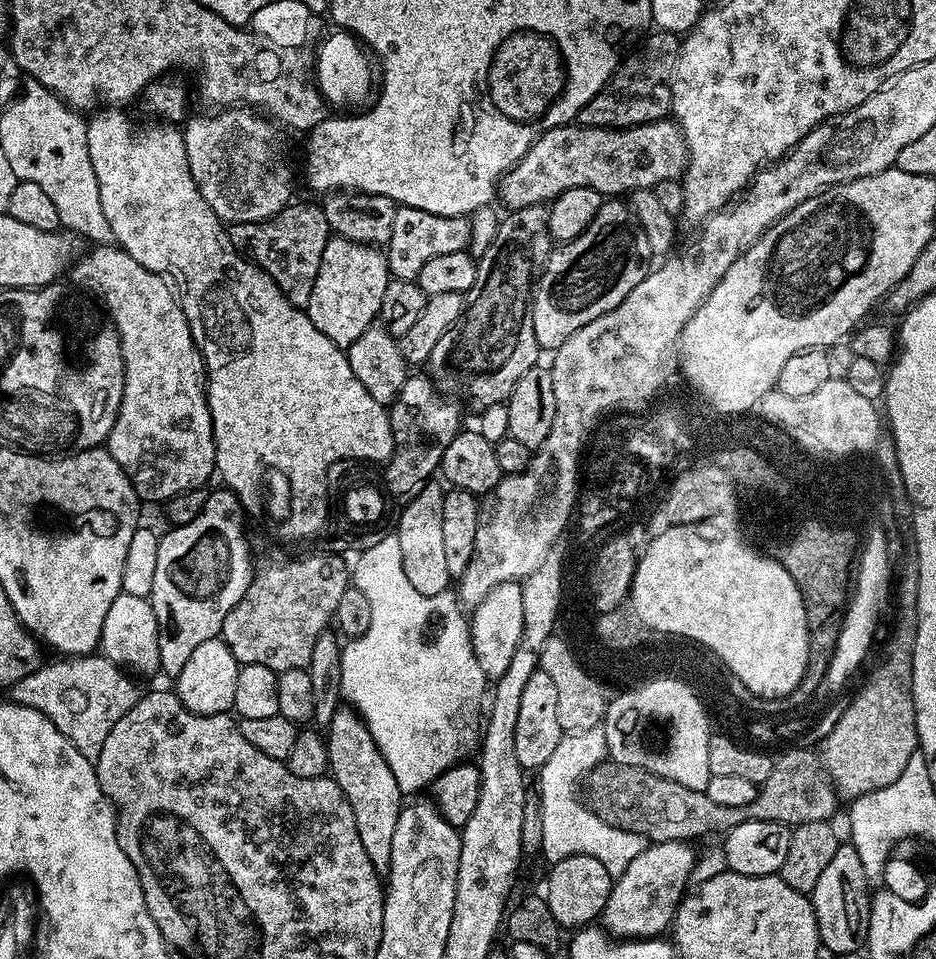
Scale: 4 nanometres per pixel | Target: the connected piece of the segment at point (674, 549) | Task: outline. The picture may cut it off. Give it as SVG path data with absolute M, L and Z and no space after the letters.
M703 522L688 524L685 527L668 531L668 536L660 536L660 540L649 539L644 554L637 559L635 576L630 589L630 605L639 616L644 616L648 624L657 624L661 630L668 631L680 637L688 637L698 643L705 644L718 659L723 662L730 672L741 680L742 685L749 687L754 694L762 699L778 700L791 694L801 682L803 672L807 666L807 644L810 631L810 612L806 609L806 601L802 598L800 589L784 568L775 568L769 560L756 560L756 552L750 551L745 544L741 544L741 536L735 536L733 527L729 522Z

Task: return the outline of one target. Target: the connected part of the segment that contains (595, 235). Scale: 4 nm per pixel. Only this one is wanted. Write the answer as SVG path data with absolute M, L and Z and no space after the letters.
M608 198L603 201L597 216L589 222L580 236L568 243L561 243L548 257L544 264L544 271L540 273L532 293L532 325L534 338L540 343L541 349L554 350L570 334L574 334L582 326L594 322L602 314L614 310L638 282L647 276L653 254L646 240L644 228L633 215L633 209L627 203L619 204L620 200Z

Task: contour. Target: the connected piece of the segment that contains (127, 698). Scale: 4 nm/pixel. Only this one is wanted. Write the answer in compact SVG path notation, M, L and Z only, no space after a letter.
M89 654L71 658L56 658L53 664L52 661L45 663L44 667L34 670L34 674L26 674L26 678L22 678L22 682L13 684L10 696L15 703L30 706L34 710L46 714L46 718L50 718L50 722L54 722L56 729L87 760L95 762L98 754L102 754L102 742L106 742L106 734L110 734L110 730L114 730L114 722L118 722L118 718L122 718L122 714L126 714L126 710L130 710L130 706L134 706L134 702L140 700L142 692L141 689L136 689L135 682L137 683L125 669L110 662L103 654Z

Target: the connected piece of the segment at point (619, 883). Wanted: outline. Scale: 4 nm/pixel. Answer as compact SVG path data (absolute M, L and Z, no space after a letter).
M683 840L649 843L642 854L638 854L638 858L626 866L622 875L615 877L602 917L602 927L609 937L620 940L656 938L671 929L676 910L689 887L687 884L692 876L692 867L696 864L696 852L692 848L695 847Z

